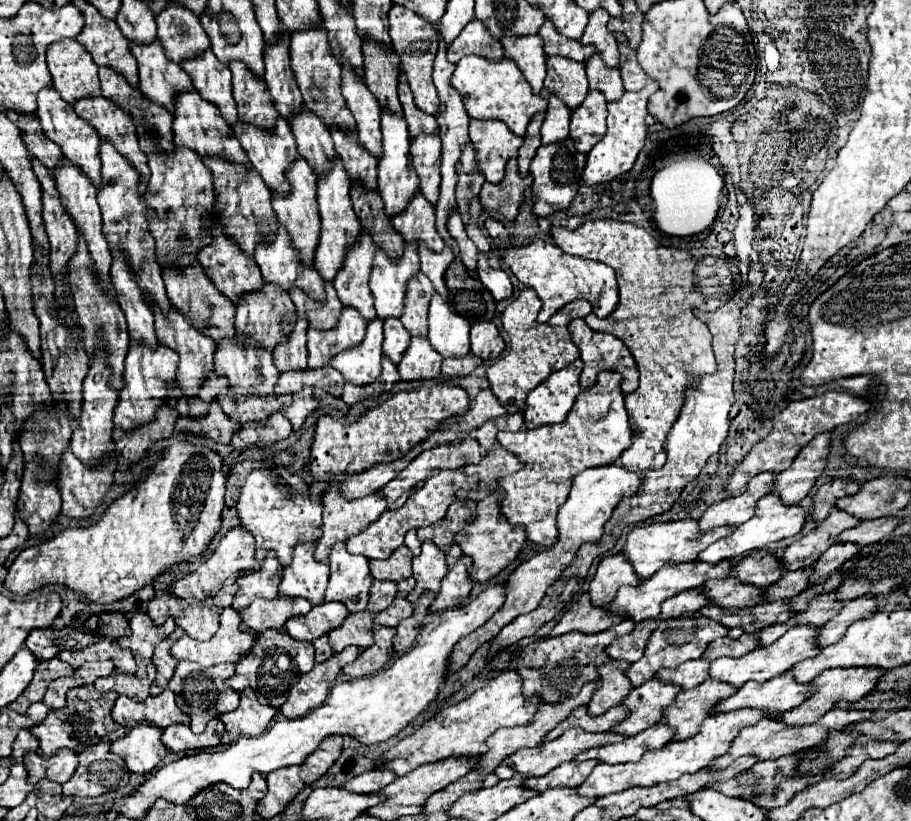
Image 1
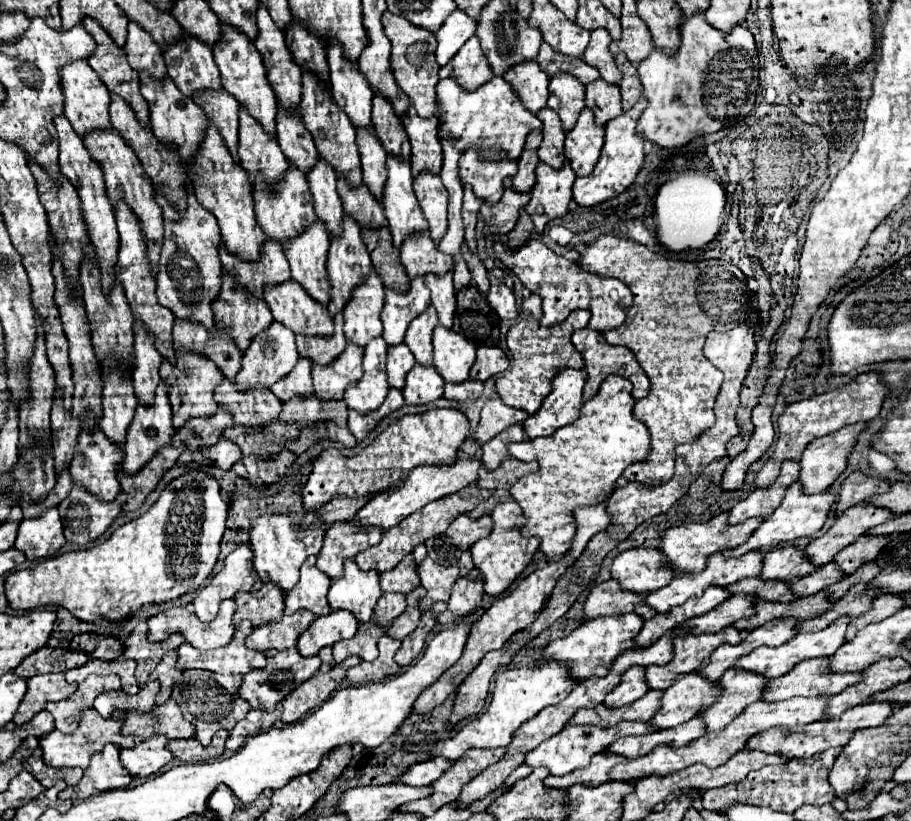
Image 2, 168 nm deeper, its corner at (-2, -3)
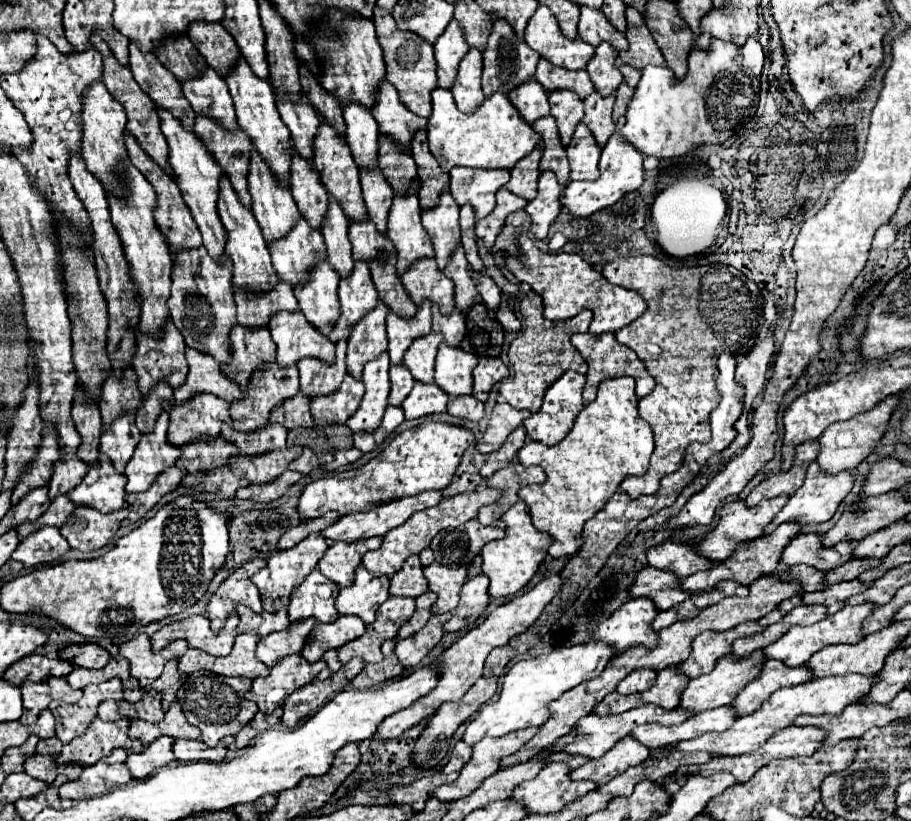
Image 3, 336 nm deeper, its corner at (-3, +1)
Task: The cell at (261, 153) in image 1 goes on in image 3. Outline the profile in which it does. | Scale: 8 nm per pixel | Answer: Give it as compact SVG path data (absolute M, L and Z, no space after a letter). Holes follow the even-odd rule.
M301 217L293 231L289 231L287 237L275 241L269 251L279 281L297 285L297 281L301 281L305 273L309 273L309 265L317 261L317 253L325 251L325 243L321 233L311 229L309 223Z

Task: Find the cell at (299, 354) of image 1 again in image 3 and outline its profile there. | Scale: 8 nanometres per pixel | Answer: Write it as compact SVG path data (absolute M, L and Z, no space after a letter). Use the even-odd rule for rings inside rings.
M297 393L297 397L285 401L283 405L277 405L271 413L271 421L285 425L285 429L295 429L295 427L303 427L303 429L311 429L313 427L313 417L309 411L309 399L303 393Z

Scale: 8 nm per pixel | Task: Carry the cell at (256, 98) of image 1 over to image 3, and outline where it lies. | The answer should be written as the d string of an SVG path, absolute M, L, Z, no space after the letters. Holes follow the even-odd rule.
M253 151L253 155L251 155L249 193L253 197L253 215L255 215L255 219L257 219L259 227L261 227L261 233L263 233L263 239L265 239L267 245L269 245L269 241L277 241L277 237L281 237L281 233L289 233L289 229L293 227L293 221L297 221L297 217L301 217L289 187L281 185L271 175L267 163L261 159L261 155L257 151Z

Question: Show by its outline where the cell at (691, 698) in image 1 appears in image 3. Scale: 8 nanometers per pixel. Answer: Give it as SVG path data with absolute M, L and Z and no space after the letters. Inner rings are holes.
M769 659L763 665L761 675L737 695L733 709L739 715L749 715L749 713L757 711L777 689L793 687L793 685L799 685L805 681L809 681L809 669L805 669L805 665L787 667L783 661Z

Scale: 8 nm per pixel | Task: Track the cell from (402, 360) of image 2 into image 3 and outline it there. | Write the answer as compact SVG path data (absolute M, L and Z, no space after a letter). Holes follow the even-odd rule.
M393 365L391 367L391 393L389 393L389 405L401 407L405 397L413 389L413 377L405 365Z

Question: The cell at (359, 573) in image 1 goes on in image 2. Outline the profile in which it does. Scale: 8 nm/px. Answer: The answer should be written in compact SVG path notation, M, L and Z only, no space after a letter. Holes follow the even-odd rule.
M344 561L344 577L332 579L328 603L332 609L346 609L364 623L372 617L382 589L376 571L362 571L354 561Z

